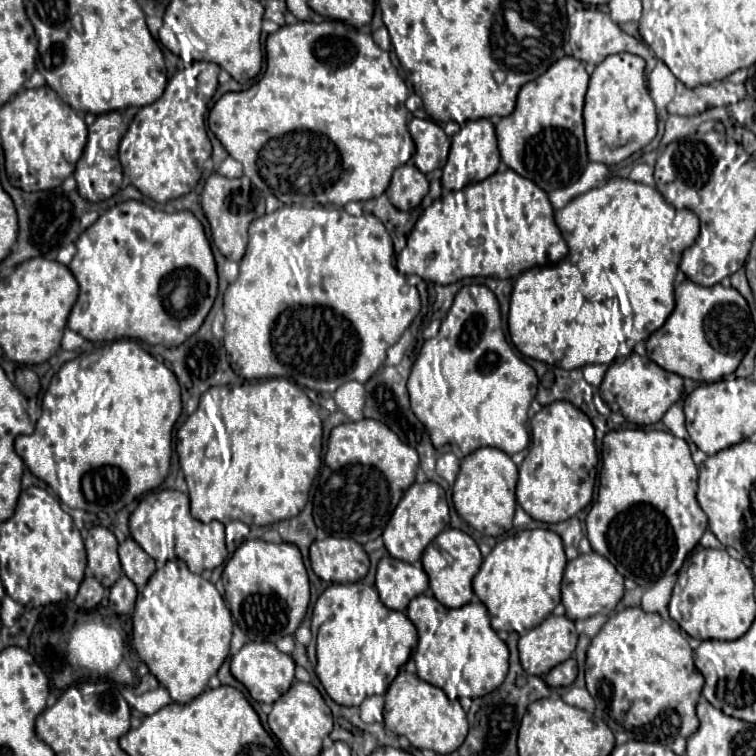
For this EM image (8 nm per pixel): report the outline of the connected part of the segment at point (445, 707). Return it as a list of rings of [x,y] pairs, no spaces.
[[[401,671],[385,693],[385,727],[397,735],[405,735],[417,749],[429,749],[437,755],[453,753],[467,737],[467,717],[457,701],[449,701],[441,687],[421,681],[417,675]]]

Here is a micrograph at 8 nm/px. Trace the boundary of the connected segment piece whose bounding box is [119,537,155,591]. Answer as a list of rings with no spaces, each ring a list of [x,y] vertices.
[[[131,537],[119,545],[119,559],[121,559],[123,573],[141,591],[155,571],[155,561]]]

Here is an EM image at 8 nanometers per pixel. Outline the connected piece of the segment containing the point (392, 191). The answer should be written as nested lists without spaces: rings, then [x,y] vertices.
[[[407,163],[395,169],[393,181],[387,189],[387,197],[397,209],[409,211],[421,203],[427,191],[429,191],[429,181],[425,179],[425,175],[415,165]]]

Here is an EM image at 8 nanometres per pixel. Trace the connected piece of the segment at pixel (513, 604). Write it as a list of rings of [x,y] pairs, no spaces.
[[[549,529],[517,531],[499,541],[473,577],[473,591],[489,609],[491,627],[495,631],[523,633],[549,617],[561,601],[559,587],[565,563],[563,541]]]

